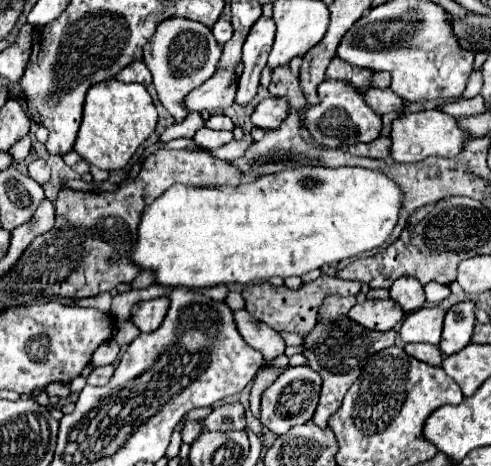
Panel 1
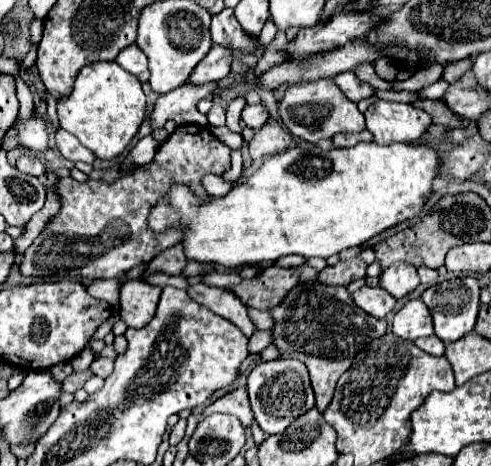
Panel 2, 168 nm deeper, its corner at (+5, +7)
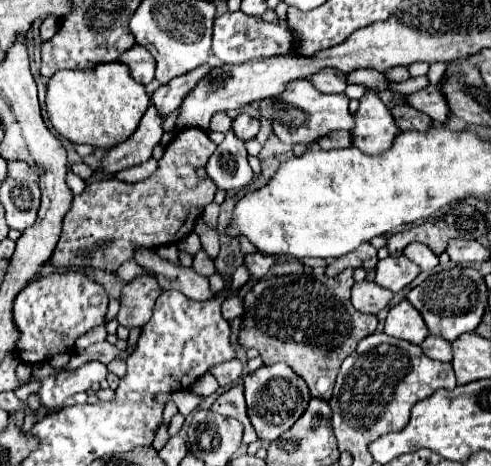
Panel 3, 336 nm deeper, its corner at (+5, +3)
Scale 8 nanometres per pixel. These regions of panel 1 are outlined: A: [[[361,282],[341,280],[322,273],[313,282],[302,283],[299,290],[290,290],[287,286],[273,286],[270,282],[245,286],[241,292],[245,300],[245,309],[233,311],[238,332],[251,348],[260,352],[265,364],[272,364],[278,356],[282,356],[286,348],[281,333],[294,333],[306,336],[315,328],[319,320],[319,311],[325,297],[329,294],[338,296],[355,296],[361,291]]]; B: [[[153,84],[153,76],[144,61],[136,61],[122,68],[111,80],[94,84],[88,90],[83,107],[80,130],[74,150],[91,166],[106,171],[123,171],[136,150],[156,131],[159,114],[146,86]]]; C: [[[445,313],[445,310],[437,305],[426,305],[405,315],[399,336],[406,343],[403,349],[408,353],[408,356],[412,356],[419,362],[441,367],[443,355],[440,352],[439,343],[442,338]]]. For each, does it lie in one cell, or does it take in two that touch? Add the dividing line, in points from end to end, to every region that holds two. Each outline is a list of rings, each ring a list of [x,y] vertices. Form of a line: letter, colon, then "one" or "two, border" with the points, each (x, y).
A: two, border (244, 309), (256, 319), (261, 320), (280, 333)
B: two, border (114, 79), (128, 83), (141, 83), (145, 86)
C: two, border (406, 343), (422, 342), (438, 345)

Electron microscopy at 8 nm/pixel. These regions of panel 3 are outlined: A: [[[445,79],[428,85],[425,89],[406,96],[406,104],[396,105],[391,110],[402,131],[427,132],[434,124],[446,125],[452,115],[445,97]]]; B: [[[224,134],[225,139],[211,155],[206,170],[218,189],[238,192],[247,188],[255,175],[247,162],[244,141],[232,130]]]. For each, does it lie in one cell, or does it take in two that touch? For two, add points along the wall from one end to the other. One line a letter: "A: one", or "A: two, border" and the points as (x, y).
A: two, border (405, 104), (424, 112), (434, 123)
B: one

